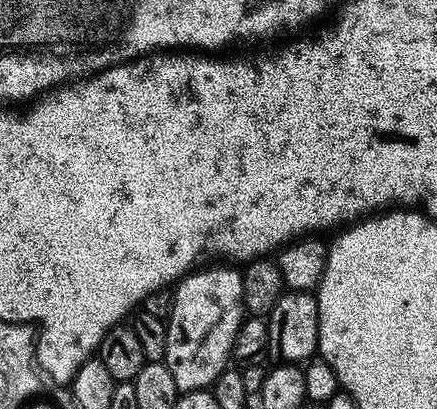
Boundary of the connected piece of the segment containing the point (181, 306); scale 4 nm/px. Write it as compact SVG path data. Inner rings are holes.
M234 266L226 267L230 268L191 271L173 289L174 305L166 321L168 350L164 363L172 370L179 393L209 389L221 372L227 371L226 363L231 363L244 309L241 271Z

